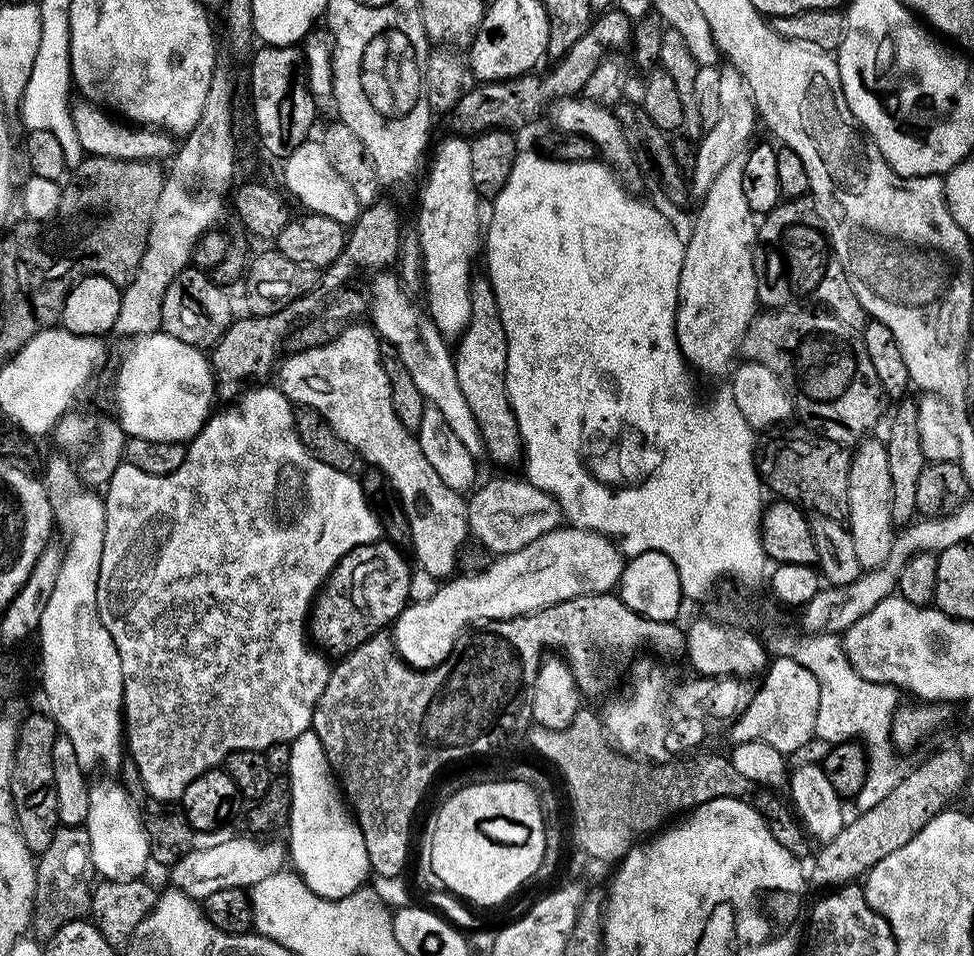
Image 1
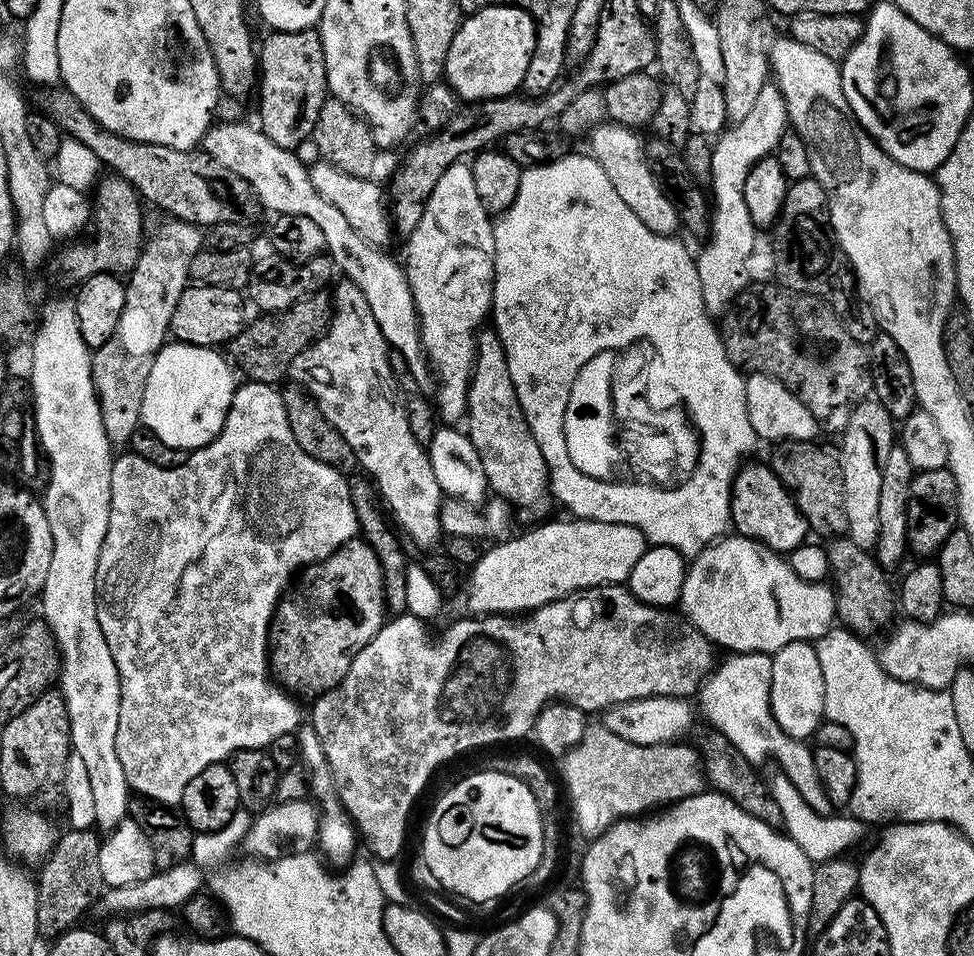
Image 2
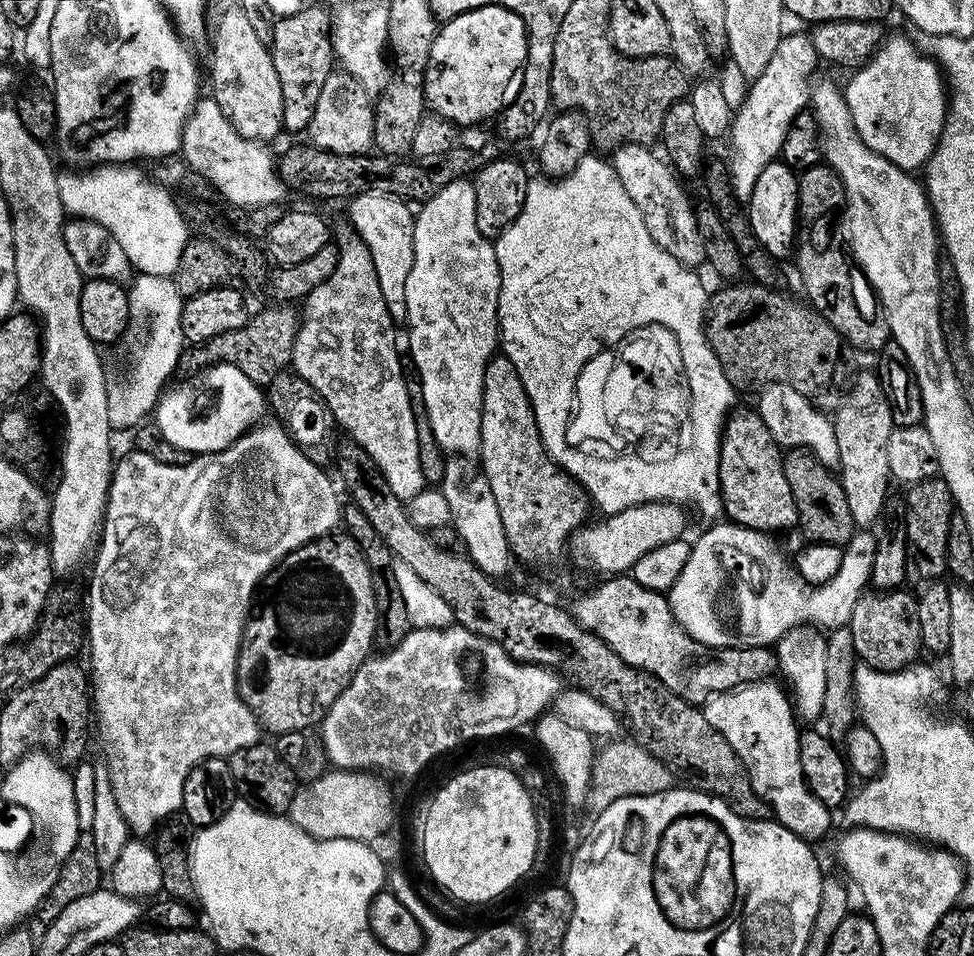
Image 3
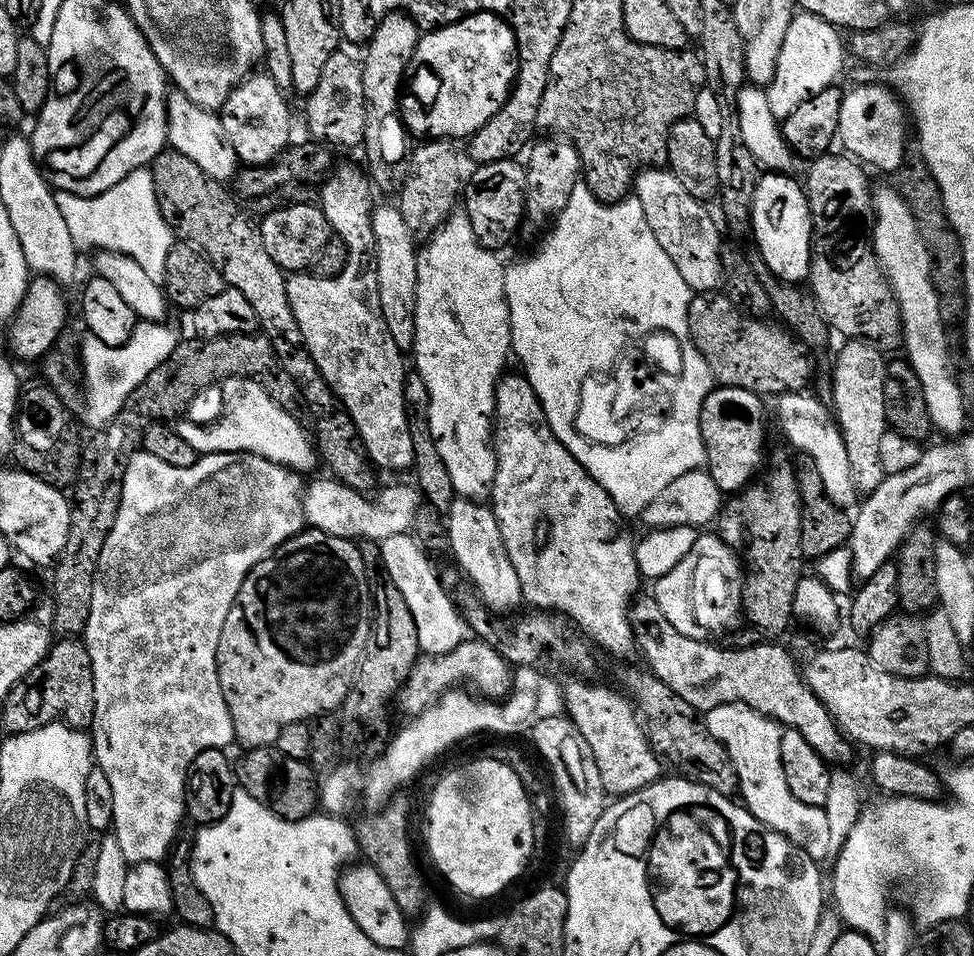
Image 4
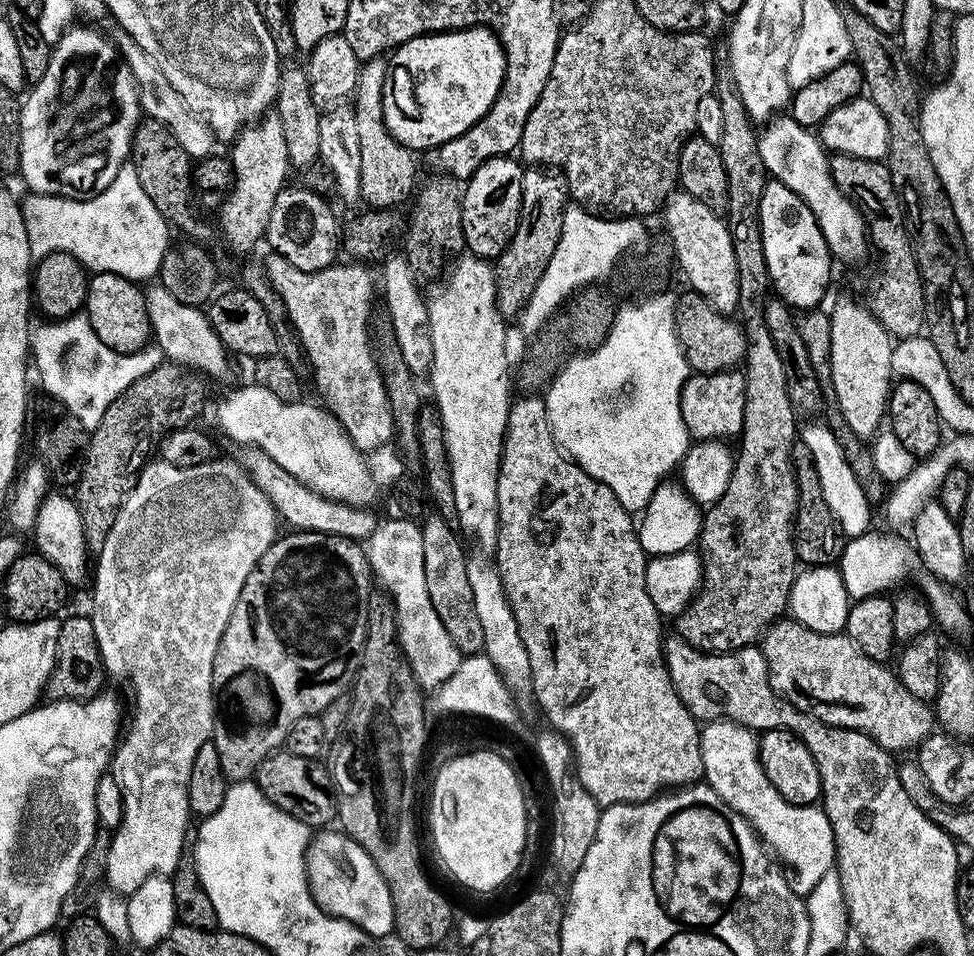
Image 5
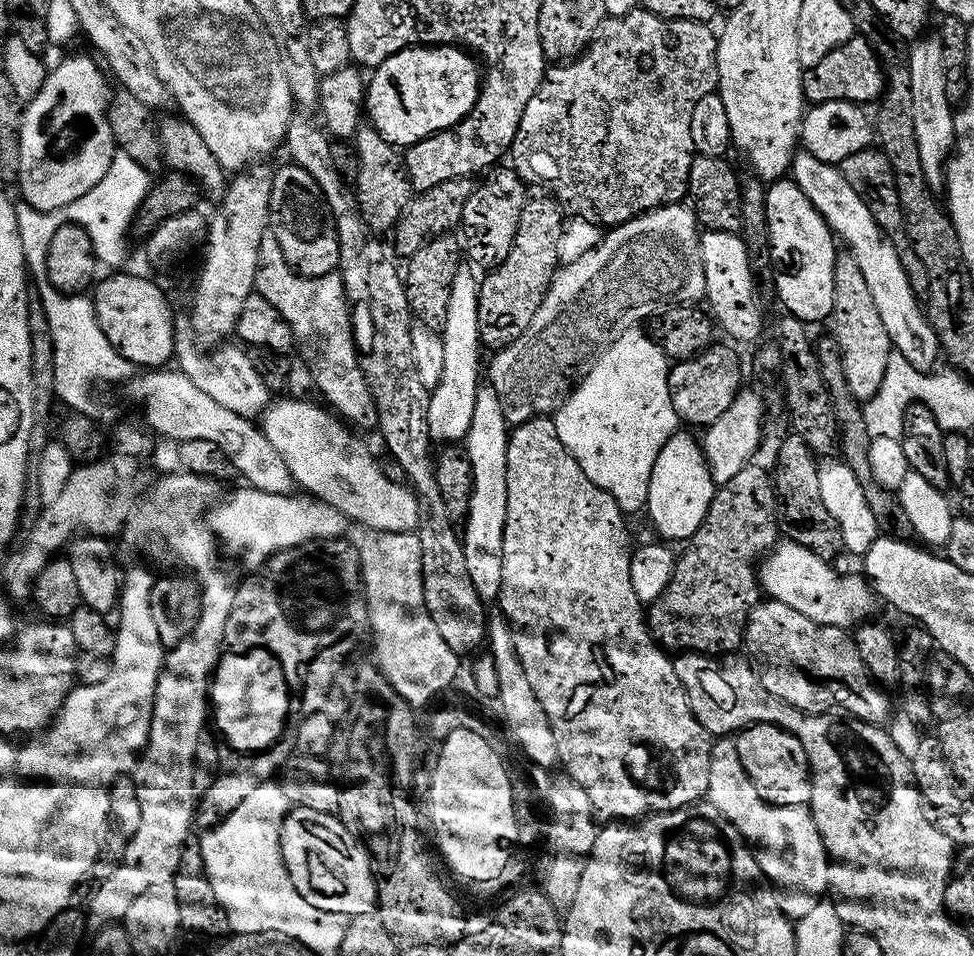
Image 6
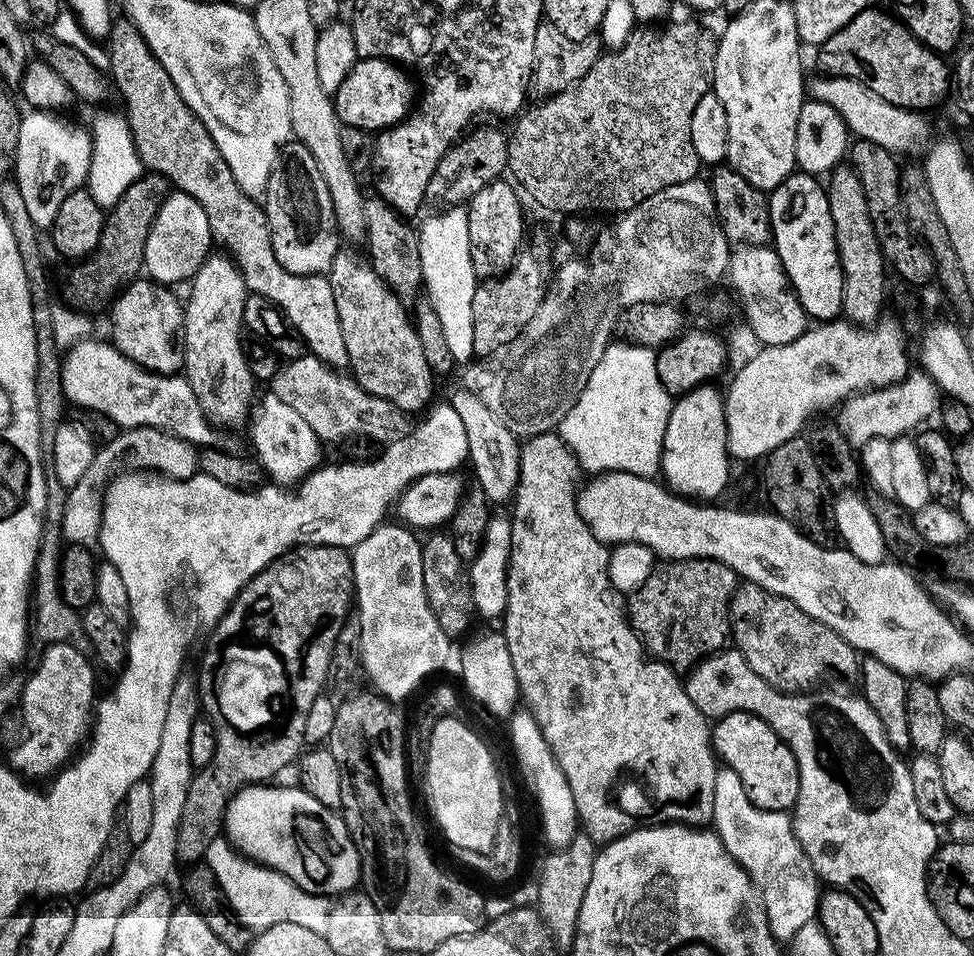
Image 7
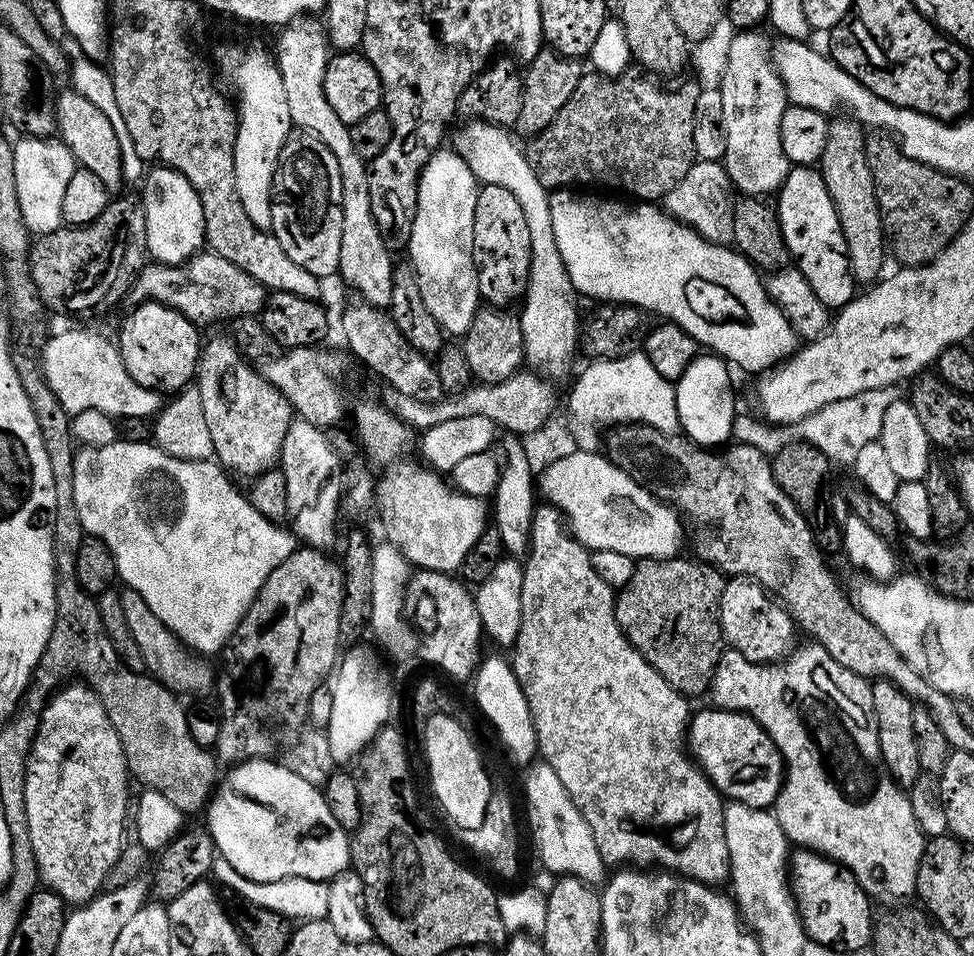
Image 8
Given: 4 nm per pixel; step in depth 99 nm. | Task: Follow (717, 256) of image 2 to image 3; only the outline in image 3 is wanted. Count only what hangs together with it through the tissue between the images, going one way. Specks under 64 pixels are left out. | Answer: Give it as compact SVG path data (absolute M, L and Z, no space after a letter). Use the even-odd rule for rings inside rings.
M781 35L778 50L774 50L770 62L766 62L766 70L762 70L762 74L757 80L751 81L748 94L744 97L744 105L732 117L730 129L732 157L727 157L726 160L727 173L731 177L732 192L741 202L746 202L754 194L754 182L758 182L758 174L762 174L764 167L773 163L783 153L784 139L790 130L792 119L798 113L805 111L810 104L812 71L815 70L816 64L818 65L818 57L811 39L807 35L788 35Z

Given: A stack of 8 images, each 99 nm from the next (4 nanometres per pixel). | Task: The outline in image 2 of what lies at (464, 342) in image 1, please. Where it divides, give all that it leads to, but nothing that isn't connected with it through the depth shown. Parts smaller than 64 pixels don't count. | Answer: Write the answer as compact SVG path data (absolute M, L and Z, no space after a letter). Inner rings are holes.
M495 330L481 331L476 338L476 364L472 367L472 381L468 384L466 431L470 442L474 442L474 450L478 450L478 458L482 458L489 489L499 499L508 501L513 509L520 511L521 508L528 516L540 516L536 518L547 517L549 515L547 512L548 500L550 501L550 481L546 458L542 458L542 450L522 414L522 406L514 390L514 378L510 378L506 350L502 346L500 335Z

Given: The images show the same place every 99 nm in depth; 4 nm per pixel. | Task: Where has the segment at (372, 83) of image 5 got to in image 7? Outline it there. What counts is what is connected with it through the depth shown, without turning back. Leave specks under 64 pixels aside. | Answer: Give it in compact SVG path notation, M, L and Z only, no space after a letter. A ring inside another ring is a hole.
M375 194L365 195L364 213L366 214L366 230L364 231L366 245L368 244L367 259L370 261L374 271L382 277L394 290L394 294L399 300L412 302L417 299L416 295L421 295L424 279L422 278L422 258L420 257L420 234L415 227L411 228L409 221L395 212L381 196Z

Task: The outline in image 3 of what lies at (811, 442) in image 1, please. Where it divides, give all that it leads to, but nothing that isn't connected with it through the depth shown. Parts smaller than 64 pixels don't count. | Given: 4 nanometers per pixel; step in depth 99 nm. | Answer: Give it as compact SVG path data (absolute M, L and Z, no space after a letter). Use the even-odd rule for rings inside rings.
M789 448L783 453L786 482L790 482L790 494L794 494L796 522L798 532L805 536L808 544L829 544L835 548L847 546L858 531L854 522L854 514L850 514L850 506L846 503L846 490L842 486L839 475L827 468L808 448Z

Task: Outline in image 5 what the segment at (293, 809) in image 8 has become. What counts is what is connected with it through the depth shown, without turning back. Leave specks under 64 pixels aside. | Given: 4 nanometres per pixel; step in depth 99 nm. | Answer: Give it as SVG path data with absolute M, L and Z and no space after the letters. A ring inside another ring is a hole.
M320 830L308 841L308 852L304 856L306 862L306 874L308 875L308 888L312 891L312 897L316 899L319 908L329 912L332 916L340 916L348 920L361 930L366 930L369 937L392 936L396 927L394 918L394 902L390 898L390 890L370 854L362 850L358 842L354 842L351 836L345 836L343 831L328 832L332 830Z

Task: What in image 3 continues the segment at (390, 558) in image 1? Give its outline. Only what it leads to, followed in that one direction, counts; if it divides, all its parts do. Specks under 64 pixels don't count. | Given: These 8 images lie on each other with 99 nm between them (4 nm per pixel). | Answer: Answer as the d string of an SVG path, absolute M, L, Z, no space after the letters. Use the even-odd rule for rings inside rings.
M336 535L320 536L317 540L306 542L302 546L298 546L298 550L286 554L286 558L279 560L276 567L270 569L267 576L264 577L262 587L254 600L254 611L249 615L248 623L244 626L244 639L240 641L240 653L236 659L236 689L239 690L240 697L246 702L246 706L255 714L256 721L260 723L260 727L265 733L304 732L311 724L312 727L319 725L320 721L324 719L324 713L334 702L334 698L338 698L338 694L342 694L342 690L348 685L350 678L361 668L373 651L376 639L376 607L374 606L374 586L370 578L370 566L366 566L366 558L362 554L362 550L358 550L358 546L348 535ZM320 568L322 571L328 572L321 584Z

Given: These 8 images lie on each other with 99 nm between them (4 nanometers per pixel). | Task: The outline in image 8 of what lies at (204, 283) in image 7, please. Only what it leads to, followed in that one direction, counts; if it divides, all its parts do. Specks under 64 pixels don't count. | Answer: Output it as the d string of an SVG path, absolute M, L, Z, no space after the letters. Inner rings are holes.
M227 335L216 336L213 340L205 339L198 353L194 387L198 389L202 398L202 414L206 416L206 426L210 428L215 459L229 473L237 472L240 476L256 478L261 472L277 467L283 439L288 427L294 421L294 411L290 402L275 386L264 380L255 367L247 368L247 366L252 367L245 363Z

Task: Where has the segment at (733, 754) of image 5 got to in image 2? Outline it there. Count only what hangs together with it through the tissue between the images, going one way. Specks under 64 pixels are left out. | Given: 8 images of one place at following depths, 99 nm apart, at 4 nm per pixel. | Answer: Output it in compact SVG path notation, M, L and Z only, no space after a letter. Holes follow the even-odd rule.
M737 652L728 654L713 667L711 676L704 681L699 693L698 700L704 703L704 712L708 715L708 720L713 729L725 736L737 752L749 760L753 766L760 766L763 760L768 760L773 756L779 771L794 784L794 790L806 798L806 802L816 812L827 813L833 807L822 782L818 778L818 770L814 770L813 749L807 748L809 745L803 740L795 740L793 736L788 736L778 726L778 722L772 713L772 703L770 700L770 690L772 689L772 656L766 652Z

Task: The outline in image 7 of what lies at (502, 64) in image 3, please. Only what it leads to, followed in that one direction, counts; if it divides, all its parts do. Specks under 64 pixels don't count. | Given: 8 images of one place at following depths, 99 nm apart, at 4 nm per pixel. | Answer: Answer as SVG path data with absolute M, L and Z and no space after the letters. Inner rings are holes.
M378 56L360 58L334 91L336 116L341 125L360 127L363 131L376 134L399 124L414 107L411 79L413 77L393 61Z

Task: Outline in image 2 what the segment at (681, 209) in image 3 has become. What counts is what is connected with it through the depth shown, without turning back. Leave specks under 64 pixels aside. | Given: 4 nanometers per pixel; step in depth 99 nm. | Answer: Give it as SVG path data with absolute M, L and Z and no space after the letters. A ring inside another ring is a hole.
M601 122L590 133L590 141L592 140L590 155L593 160L598 162L598 166L602 166L602 170L606 170L606 178L610 178L610 186L614 186L614 190L618 190L618 198L622 198L622 202L626 202L626 206L630 206L630 210L634 210L634 214L638 214L638 218L642 218L642 222L646 222L646 226L650 230L663 236L673 235L680 228L676 208L670 202L668 195L664 193L664 187L660 181L656 179L656 173L653 172L644 156L644 144L636 136L639 135L624 124Z

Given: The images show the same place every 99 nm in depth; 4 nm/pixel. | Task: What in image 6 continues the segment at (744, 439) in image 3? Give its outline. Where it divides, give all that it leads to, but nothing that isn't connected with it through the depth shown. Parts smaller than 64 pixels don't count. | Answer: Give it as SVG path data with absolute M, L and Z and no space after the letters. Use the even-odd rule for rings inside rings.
M713 342L698 354L685 360L677 360L668 370L668 389L670 402L677 417L688 424L707 426L714 423L719 416L726 414L730 402L740 393L740 356L731 348L733 345Z

